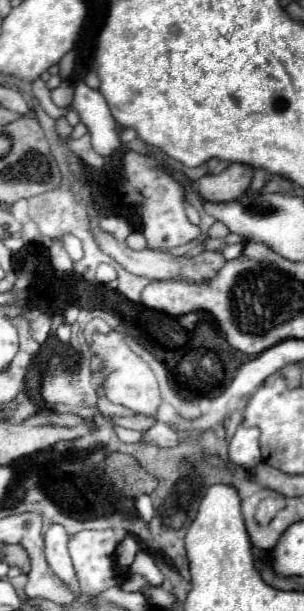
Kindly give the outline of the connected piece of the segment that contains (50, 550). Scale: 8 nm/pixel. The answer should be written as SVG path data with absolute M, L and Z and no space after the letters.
M51 525L45 533L45 557L55 577L75 589L75 569L65 543L65 529L61 525Z

